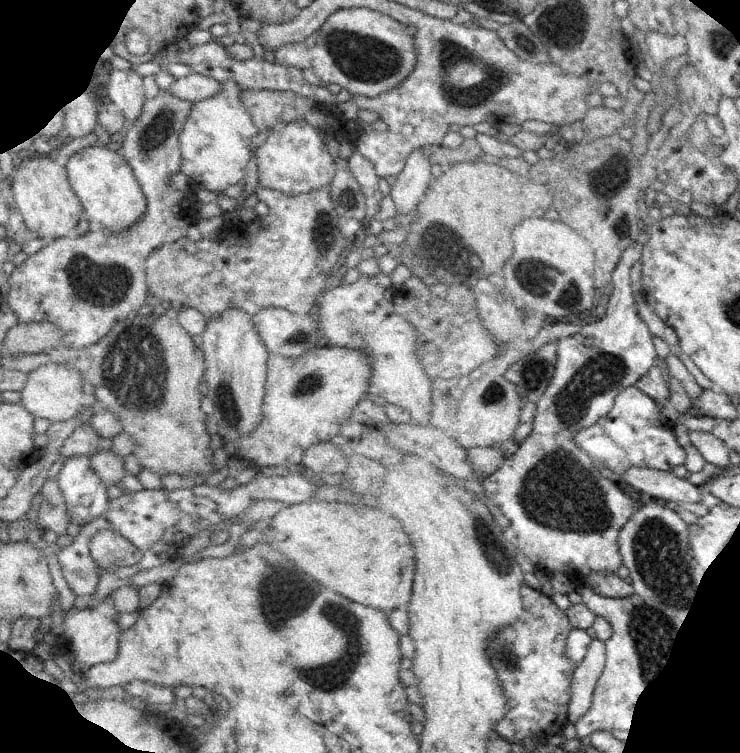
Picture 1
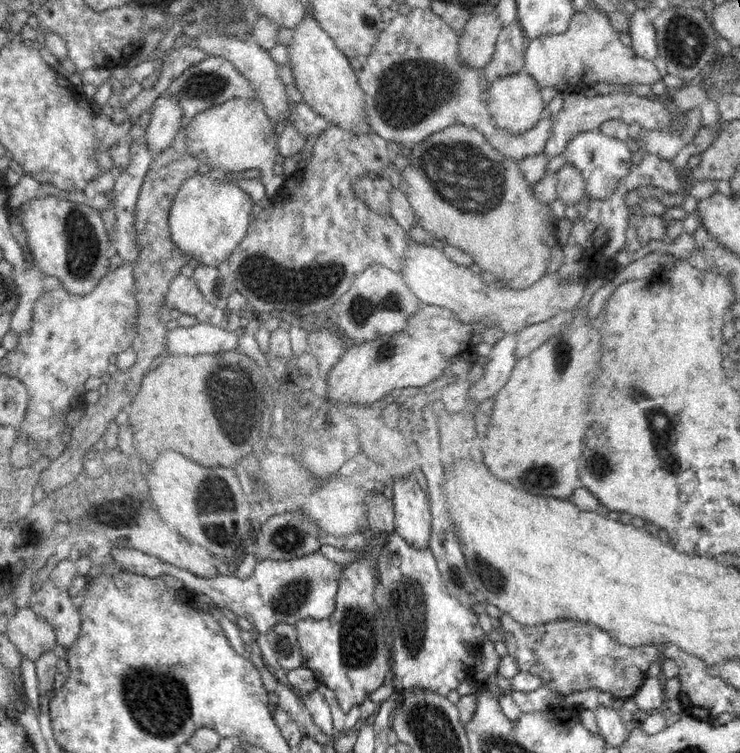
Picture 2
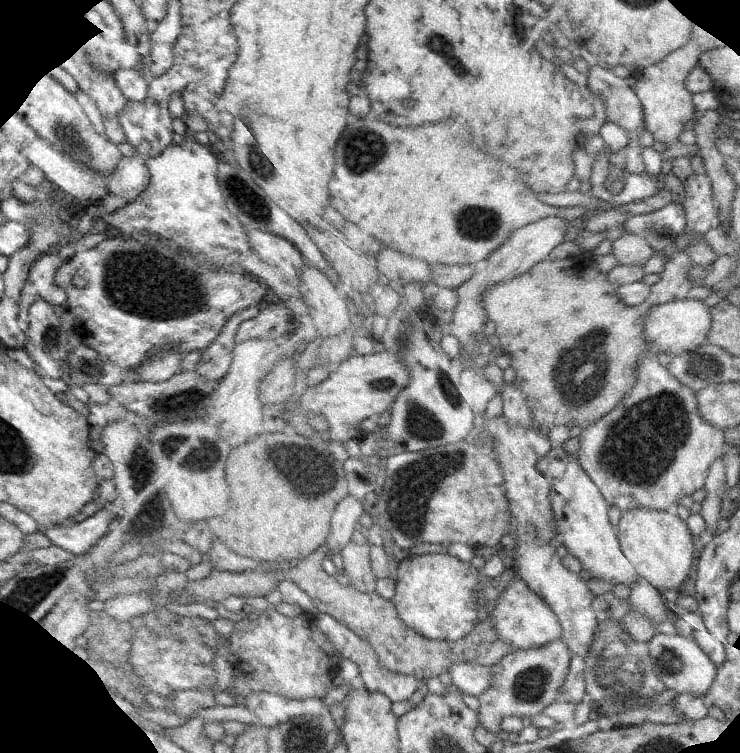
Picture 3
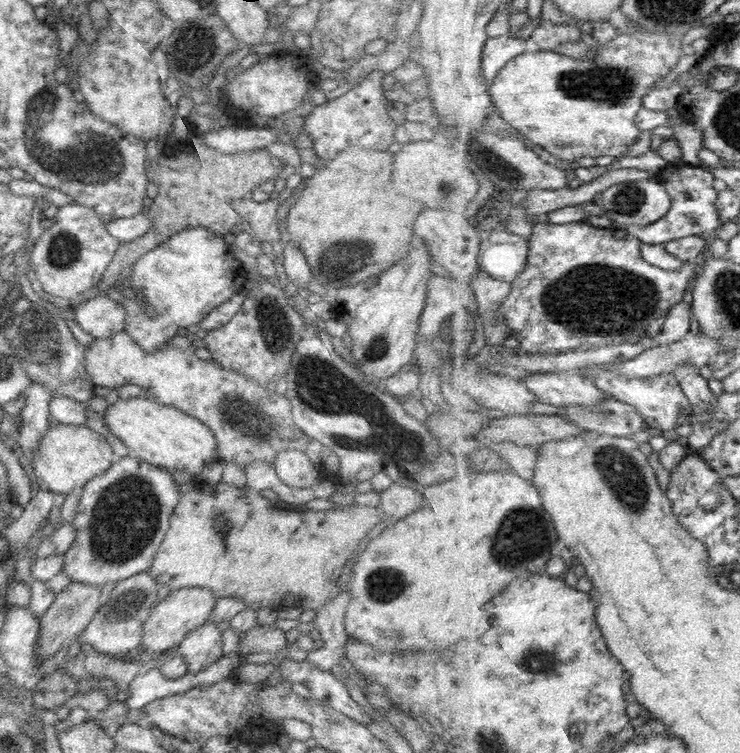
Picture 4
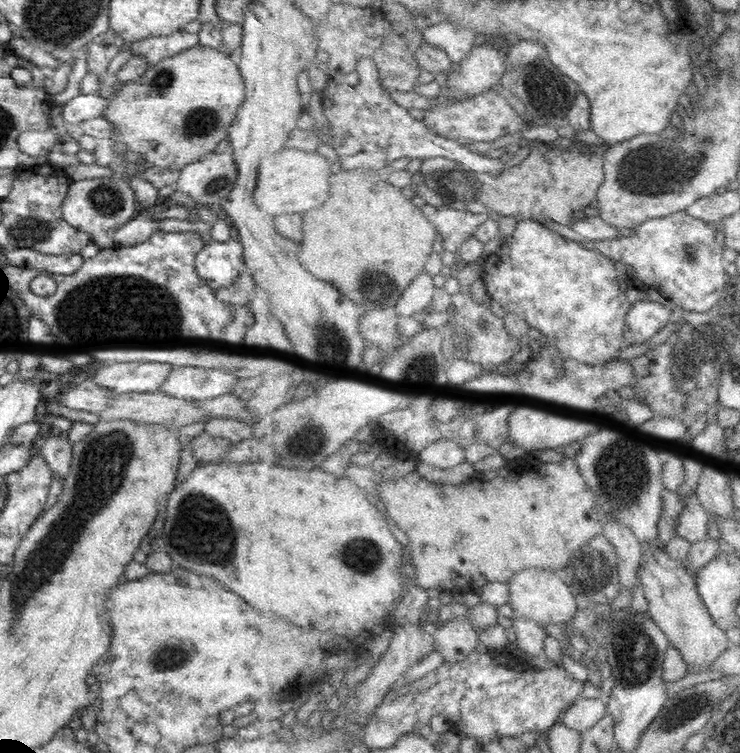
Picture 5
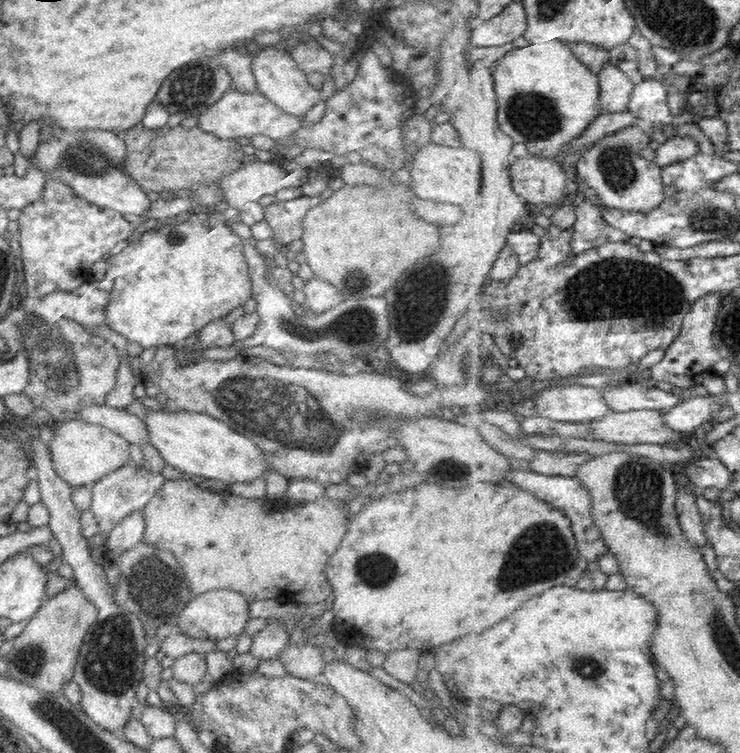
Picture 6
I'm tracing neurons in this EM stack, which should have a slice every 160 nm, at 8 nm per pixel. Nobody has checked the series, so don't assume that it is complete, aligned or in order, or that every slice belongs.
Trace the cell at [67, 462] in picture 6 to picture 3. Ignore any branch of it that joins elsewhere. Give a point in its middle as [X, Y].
[660, 547]

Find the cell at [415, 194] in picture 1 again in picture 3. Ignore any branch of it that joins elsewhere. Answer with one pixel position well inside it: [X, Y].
[349, 511]

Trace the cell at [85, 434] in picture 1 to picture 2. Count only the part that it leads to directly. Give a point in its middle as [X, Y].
[578, 113]

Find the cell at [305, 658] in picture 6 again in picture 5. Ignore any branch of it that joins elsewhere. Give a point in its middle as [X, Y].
[454, 641]

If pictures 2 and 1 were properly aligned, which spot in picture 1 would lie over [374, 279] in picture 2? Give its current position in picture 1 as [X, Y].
[274, 334]

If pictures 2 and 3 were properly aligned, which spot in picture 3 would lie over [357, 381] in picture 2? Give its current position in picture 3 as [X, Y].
[372, 390]

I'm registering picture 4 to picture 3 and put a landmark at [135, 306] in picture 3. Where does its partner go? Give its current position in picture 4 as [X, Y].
[597, 272]

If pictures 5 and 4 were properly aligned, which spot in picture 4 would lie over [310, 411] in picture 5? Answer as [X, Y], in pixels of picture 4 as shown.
[418, 426]

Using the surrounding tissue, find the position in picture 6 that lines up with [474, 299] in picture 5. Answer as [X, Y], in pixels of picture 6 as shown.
[262, 286]

